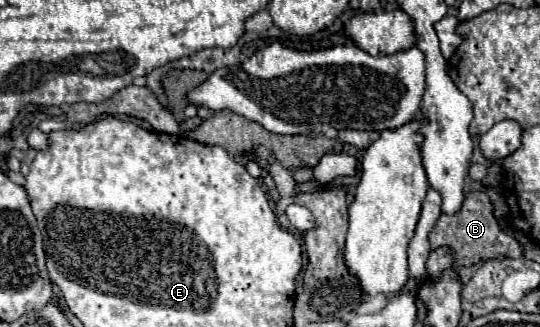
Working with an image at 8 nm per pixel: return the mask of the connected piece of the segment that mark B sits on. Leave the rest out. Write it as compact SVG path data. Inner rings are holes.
M475 191L475 193L467 195L465 203L457 215L451 215L451 217L441 215L429 235L429 241L431 241L431 249L441 247L441 245L453 247L457 265L473 265L477 261L487 261L487 259L495 259L495 257L523 255L523 245L515 237L511 237L499 229L499 223L493 215L493 203L485 191Z

